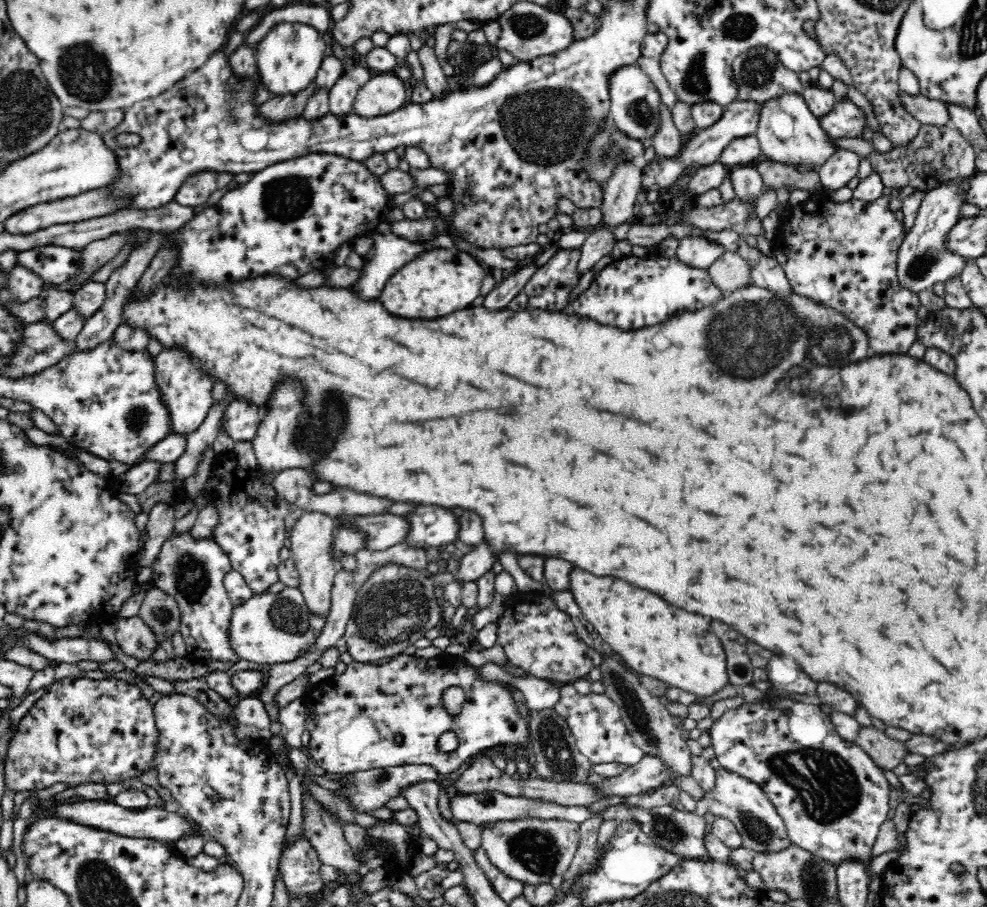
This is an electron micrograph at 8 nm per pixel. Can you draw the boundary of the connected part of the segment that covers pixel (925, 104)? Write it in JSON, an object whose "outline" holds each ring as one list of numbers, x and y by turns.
{"outline":[[902,90,899,92,902,106,921,124,941,127,950,125,950,115,947,106,941,100,932,100,922,93,910,95]]}

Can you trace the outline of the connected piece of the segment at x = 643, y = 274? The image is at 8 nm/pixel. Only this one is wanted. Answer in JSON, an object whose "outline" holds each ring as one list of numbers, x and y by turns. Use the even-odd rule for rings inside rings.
{"outline":[[630,254,600,270,588,289,571,302,570,312,578,317,590,317,602,325,636,330,666,322,672,315,685,310,706,308,714,304,722,292,712,284,708,270,692,268,676,255,650,258]]}

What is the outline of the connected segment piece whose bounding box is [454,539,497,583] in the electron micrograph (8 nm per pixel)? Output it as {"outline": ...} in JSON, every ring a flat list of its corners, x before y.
{"outline":[[485,539,474,546,473,550,459,560,459,566,454,570,454,578,458,582,477,581,490,569,497,567,493,550]]}

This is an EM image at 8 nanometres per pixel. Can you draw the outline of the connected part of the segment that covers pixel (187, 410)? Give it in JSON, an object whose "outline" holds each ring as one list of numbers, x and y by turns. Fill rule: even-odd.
{"outline":[[163,349,154,357,155,383,161,394,162,402,168,411,169,430,174,434,189,435,204,422,208,411,212,408,212,380,208,380,204,372,192,366,190,358,186,358,180,350]]}

